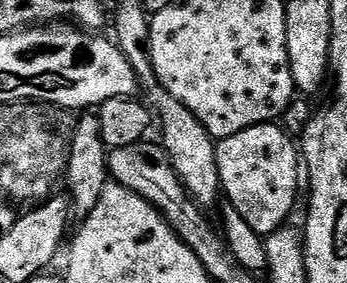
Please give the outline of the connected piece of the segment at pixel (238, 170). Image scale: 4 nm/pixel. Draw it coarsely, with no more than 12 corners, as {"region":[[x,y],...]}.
{"region":[[280,123],[217,144],[228,203],[263,238],[297,204],[299,148]]}

